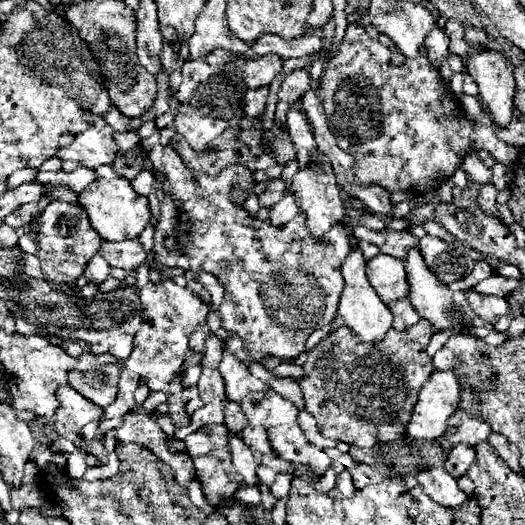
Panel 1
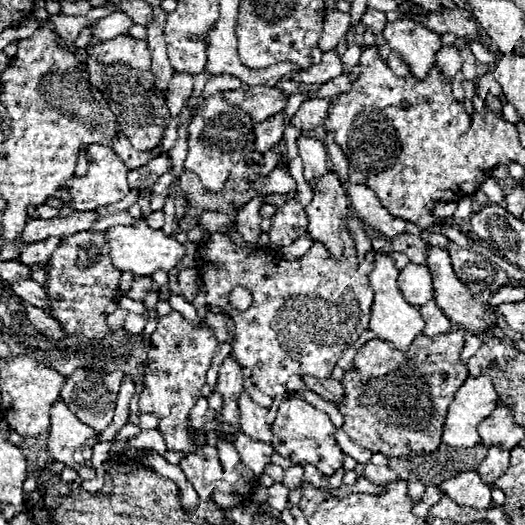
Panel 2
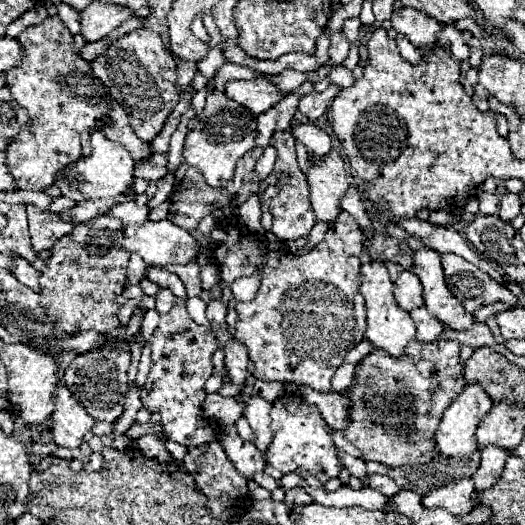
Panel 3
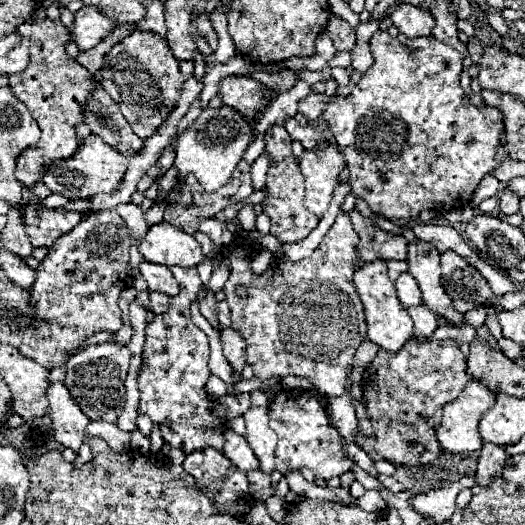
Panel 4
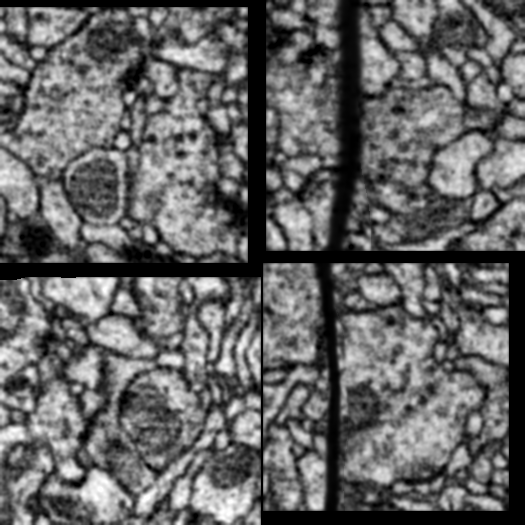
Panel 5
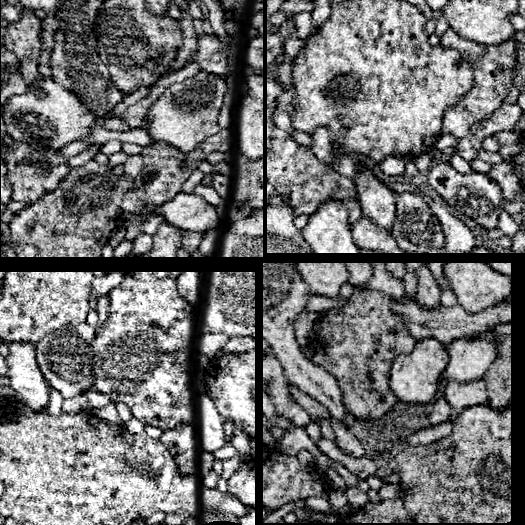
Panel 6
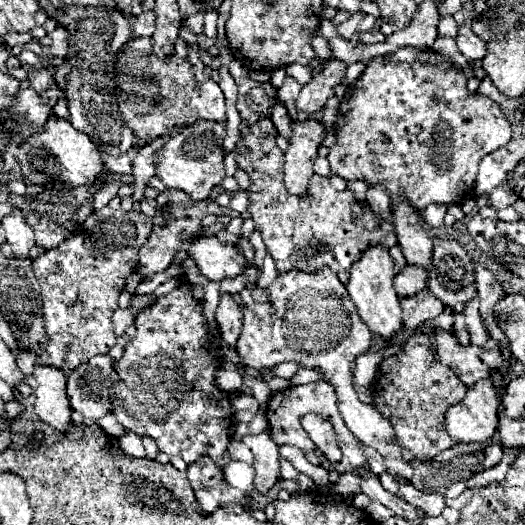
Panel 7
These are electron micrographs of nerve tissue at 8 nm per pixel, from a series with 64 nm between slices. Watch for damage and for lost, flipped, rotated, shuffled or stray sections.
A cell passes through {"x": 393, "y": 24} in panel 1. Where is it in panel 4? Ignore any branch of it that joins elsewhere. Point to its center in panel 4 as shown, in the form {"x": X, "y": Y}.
{"x": 416, "y": 22}

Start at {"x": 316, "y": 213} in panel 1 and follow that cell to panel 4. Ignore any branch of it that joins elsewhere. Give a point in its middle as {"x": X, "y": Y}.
{"x": 323, "y": 169}

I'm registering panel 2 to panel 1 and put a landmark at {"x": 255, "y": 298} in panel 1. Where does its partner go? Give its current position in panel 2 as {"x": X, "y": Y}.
{"x": 272, "y": 330}

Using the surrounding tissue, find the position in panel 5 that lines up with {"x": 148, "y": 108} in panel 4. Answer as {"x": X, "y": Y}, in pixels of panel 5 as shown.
{"x": 165, "y": 442}

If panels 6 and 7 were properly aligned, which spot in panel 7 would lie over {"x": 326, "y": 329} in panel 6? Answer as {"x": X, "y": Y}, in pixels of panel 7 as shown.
{"x": 383, "y": 373}

